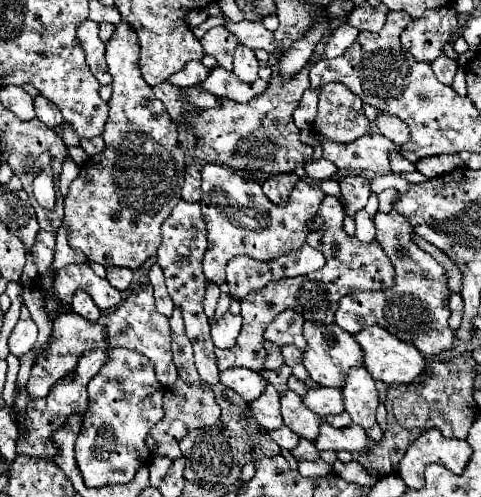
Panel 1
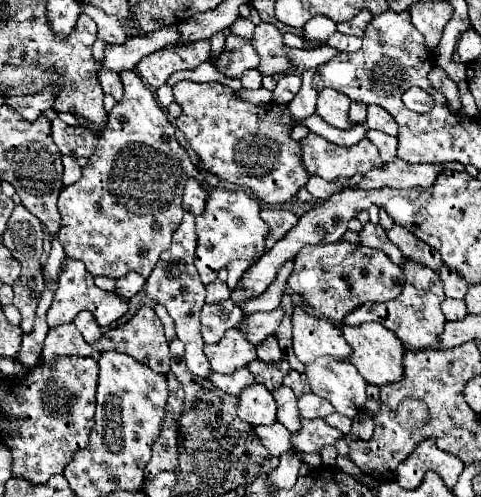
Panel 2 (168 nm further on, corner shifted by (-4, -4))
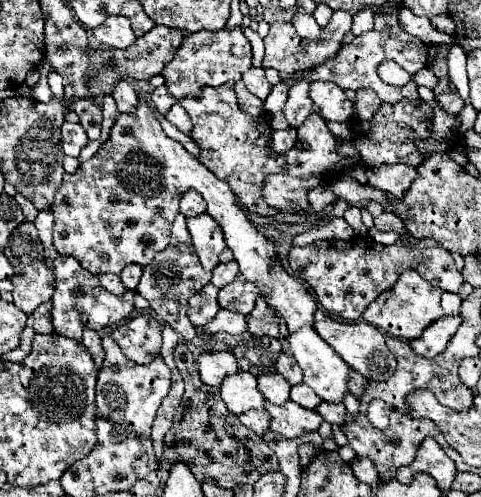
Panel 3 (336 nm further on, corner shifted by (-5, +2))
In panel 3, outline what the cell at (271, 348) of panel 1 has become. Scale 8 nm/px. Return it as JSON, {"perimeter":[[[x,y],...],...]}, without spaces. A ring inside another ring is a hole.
{"perimeter":[[[264,297],[256,299],[256,305],[246,319],[248,331],[256,337],[278,337],[278,313],[270,309]]]}

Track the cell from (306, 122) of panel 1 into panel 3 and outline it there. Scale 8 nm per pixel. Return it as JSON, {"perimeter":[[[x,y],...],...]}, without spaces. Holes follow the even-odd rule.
{"perimeter":[[[294,129],[274,131],[272,133],[272,139],[270,139],[270,145],[268,145],[268,155],[282,153],[286,149],[292,149],[294,147],[294,137],[296,137],[296,131]]]}

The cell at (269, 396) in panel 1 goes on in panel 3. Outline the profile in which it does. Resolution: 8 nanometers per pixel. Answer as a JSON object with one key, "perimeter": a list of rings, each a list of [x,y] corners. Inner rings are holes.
{"perimeter":[[[246,371],[226,375],[220,385],[220,397],[234,415],[248,409],[264,409],[262,393],[256,387],[256,377]]]}

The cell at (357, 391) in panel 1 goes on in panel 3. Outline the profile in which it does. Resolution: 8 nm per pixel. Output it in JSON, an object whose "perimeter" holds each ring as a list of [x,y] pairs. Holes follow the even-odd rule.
{"perimeter":[[[304,325],[298,331],[290,333],[288,335],[288,343],[290,343],[292,355],[296,357],[298,365],[304,371],[304,383],[308,387],[312,387],[316,391],[316,395],[322,397],[324,401],[340,403],[344,393],[348,391],[346,383],[348,383],[348,373],[350,373],[350,367],[342,361],[342,357],[338,357],[336,351],[310,325]]]}

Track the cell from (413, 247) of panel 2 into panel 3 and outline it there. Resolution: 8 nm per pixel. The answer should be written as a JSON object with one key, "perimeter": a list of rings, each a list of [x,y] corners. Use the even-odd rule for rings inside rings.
{"perimeter":[[[384,211],[382,215],[374,217],[374,227],[378,231],[400,231],[402,233],[400,239],[404,239],[404,241],[410,237],[410,233],[406,233],[406,229],[402,225],[402,219],[396,217],[392,211]]]}

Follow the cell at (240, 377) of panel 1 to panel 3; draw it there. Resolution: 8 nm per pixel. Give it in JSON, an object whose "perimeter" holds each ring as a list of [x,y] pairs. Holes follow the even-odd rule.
{"perimeter":[[[204,351],[198,359],[198,373],[200,379],[206,385],[218,387],[222,383],[222,377],[230,373],[238,373],[238,365],[234,361],[234,355],[228,351]]]}

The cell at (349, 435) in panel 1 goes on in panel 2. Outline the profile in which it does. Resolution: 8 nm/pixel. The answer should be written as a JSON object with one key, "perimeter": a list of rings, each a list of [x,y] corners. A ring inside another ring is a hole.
{"perimeter":[[[301,419],[301,425],[301,435],[291,435],[291,447],[303,453],[319,453],[321,449],[335,445],[339,439],[345,439],[345,435],[327,425],[325,419]]]}

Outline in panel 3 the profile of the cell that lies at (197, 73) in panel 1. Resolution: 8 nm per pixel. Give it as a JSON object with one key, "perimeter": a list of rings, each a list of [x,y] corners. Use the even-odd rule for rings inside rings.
{"perimeter":[[[158,87],[158,89],[152,91],[150,105],[152,105],[158,113],[166,115],[166,113],[170,111],[170,107],[174,105],[174,97],[170,97],[170,93],[166,93],[166,87]]]}

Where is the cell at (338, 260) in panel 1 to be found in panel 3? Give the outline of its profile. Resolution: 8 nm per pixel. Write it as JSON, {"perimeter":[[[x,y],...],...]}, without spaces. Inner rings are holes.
{"perimeter":[[[352,237],[348,241],[340,241],[340,239],[314,241],[306,247],[290,247],[288,265],[290,265],[290,269],[296,269],[296,273],[300,273],[300,279],[312,287],[312,291],[318,297],[318,303],[330,315],[342,317],[344,321],[358,321],[360,315],[364,313],[364,309],[380,293],[384,293],[384,289],[390,289],[394,285],[394,281],[398,279],[398,275],[406,269],[416,269],[428,283],[438,285],[442,291],[450,291],[450,293],[458,293],[460,285],[464,283],[460,271],[454,265],[454,259],[450,257],[450,253],[446,249],[442,249],[442,245],[438,245],[436,241],[430,241],[430,239],[414,239],[414,237],[412,237],[412,241],[408,241],[408,245],[404,241],[396,241],[394,245],[378,245],[370,237]]]}

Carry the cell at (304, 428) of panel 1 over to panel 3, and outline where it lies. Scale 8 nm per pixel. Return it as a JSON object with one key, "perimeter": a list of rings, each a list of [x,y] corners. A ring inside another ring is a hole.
{"perimeter":[[[262,373],[256,377],[258,389],[274,405],[284,405],[290,399],[290,383],[280,373]]]}

